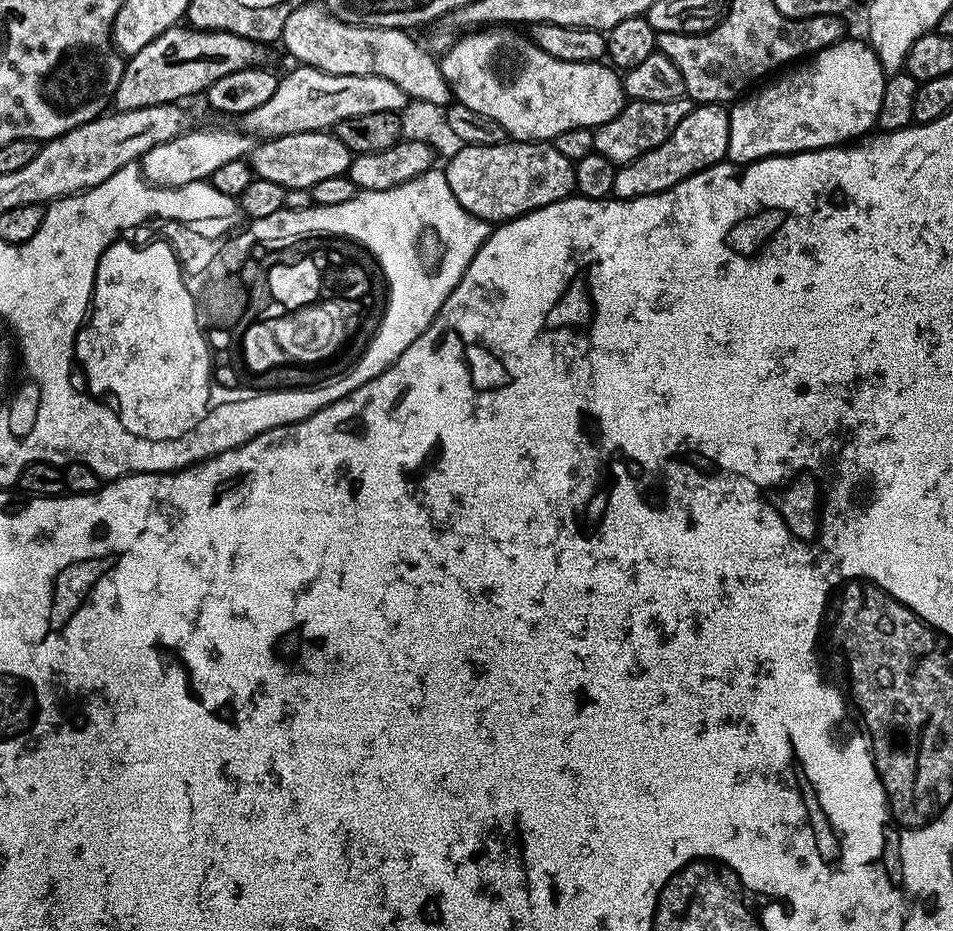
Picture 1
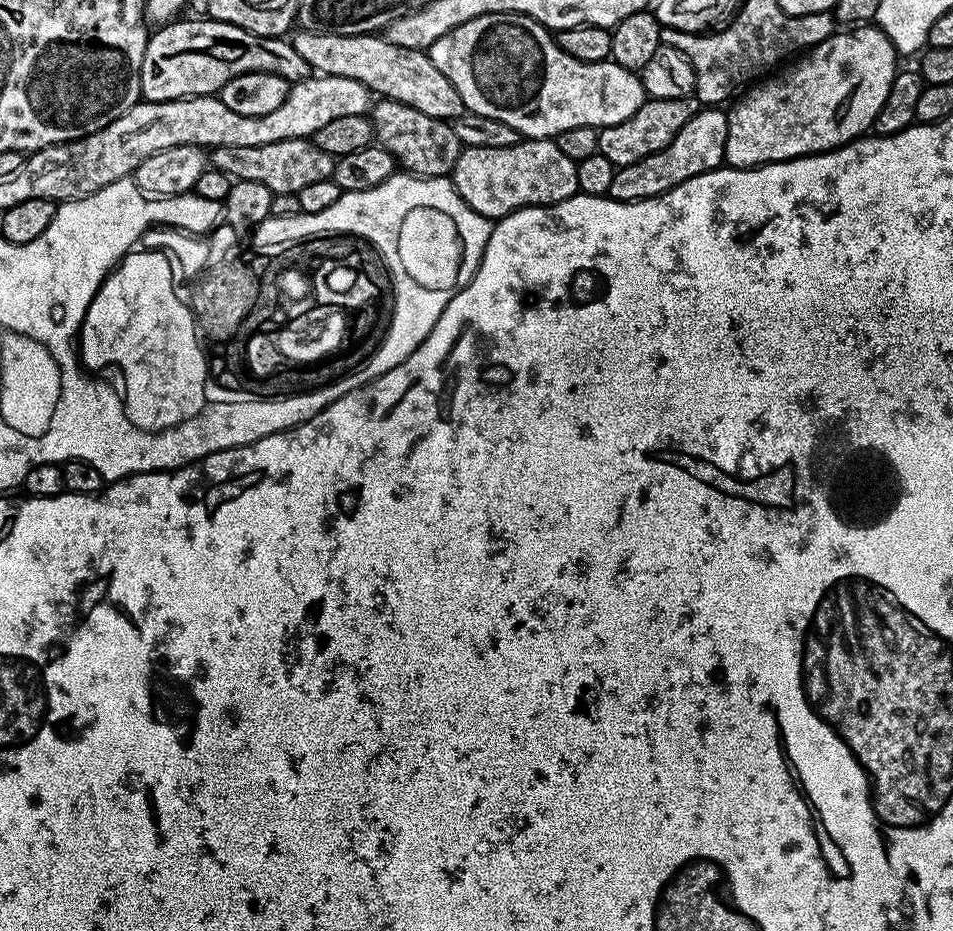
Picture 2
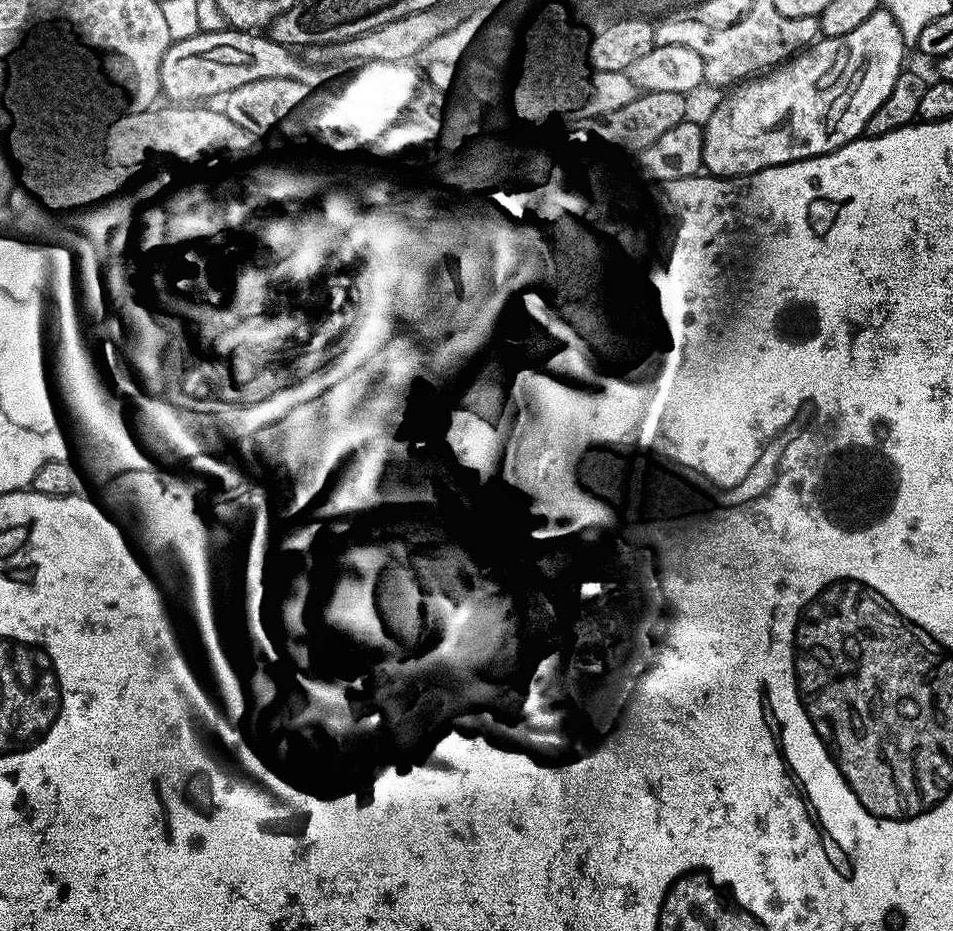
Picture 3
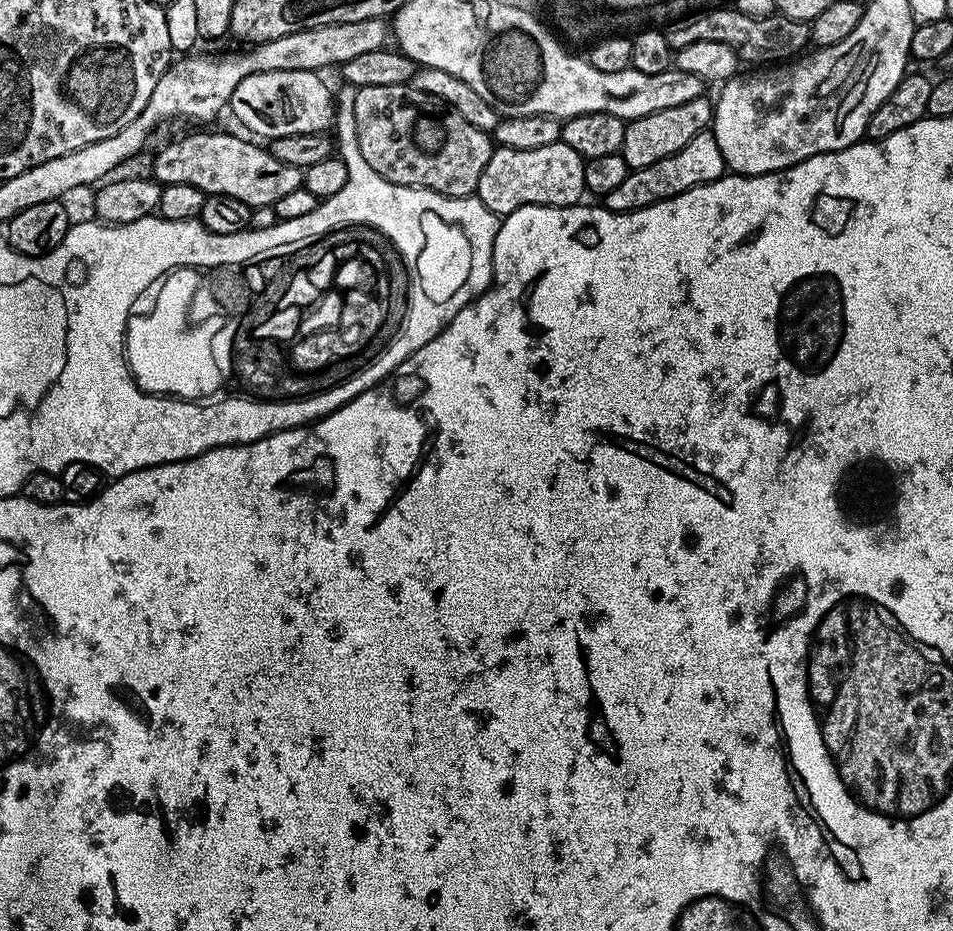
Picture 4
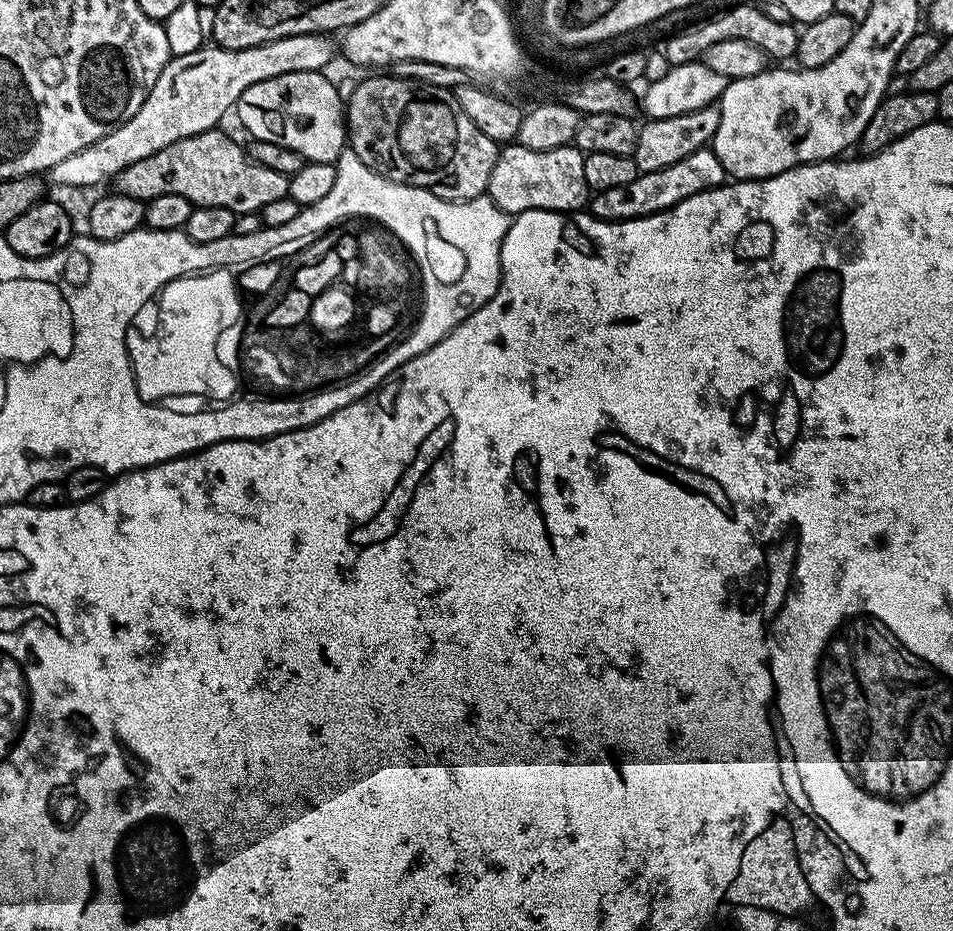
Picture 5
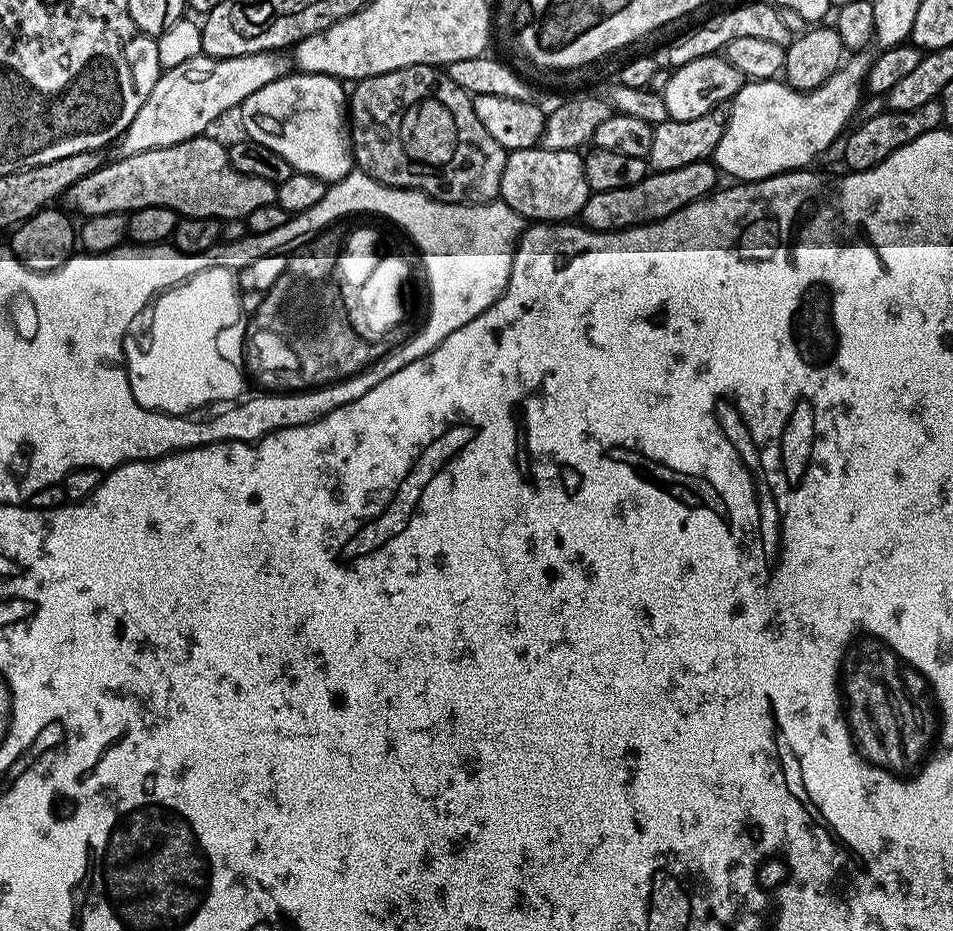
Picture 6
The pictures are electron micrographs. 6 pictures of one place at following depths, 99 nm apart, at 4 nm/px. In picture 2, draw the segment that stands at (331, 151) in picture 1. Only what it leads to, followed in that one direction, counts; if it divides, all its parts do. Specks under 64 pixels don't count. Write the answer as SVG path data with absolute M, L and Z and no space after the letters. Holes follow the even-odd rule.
M311 139L283 140L266 142L266 146L242 146L241 148L218 148L211 153L211 167L225 172L233 180L262 182L277 197L295 197L302 186L311 186L314 182L332 179L336 157L326 154L312 143Z

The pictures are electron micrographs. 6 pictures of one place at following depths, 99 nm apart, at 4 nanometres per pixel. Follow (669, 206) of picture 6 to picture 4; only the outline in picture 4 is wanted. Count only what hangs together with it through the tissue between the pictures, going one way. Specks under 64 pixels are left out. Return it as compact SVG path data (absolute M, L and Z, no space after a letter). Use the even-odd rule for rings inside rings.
M712 131L698 134L698 138L686 142L678 154L670 154L670 158L662 158L662 162L654 162L654 166L634 168L629 171L626 179L610 194L602 198L603 207L612 212L633 212L642 210L646 206L654 206L663 200L674 198L699 184L713 184L725 175L726 165L722 158L722 150L718 150L716 135Z

